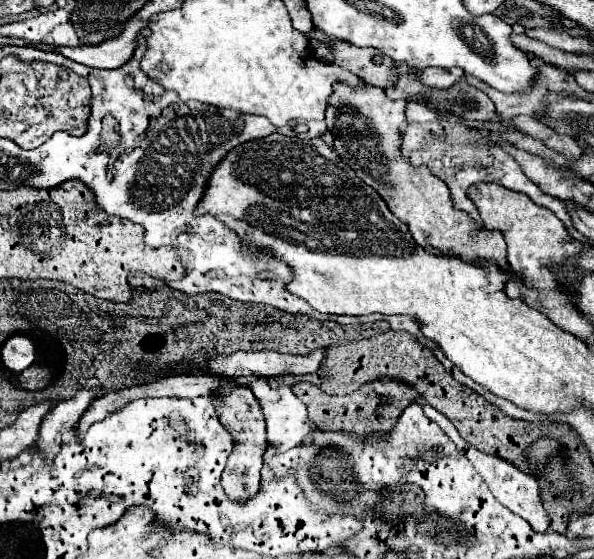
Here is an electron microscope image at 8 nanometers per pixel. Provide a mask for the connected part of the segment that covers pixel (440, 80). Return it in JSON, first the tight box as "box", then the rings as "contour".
{"box":[419,68,465,88],"contour":[[[425,68],[421,70],[419,80],[431,88],[447,88],[453,86],[465,72],[459,68]]]}

